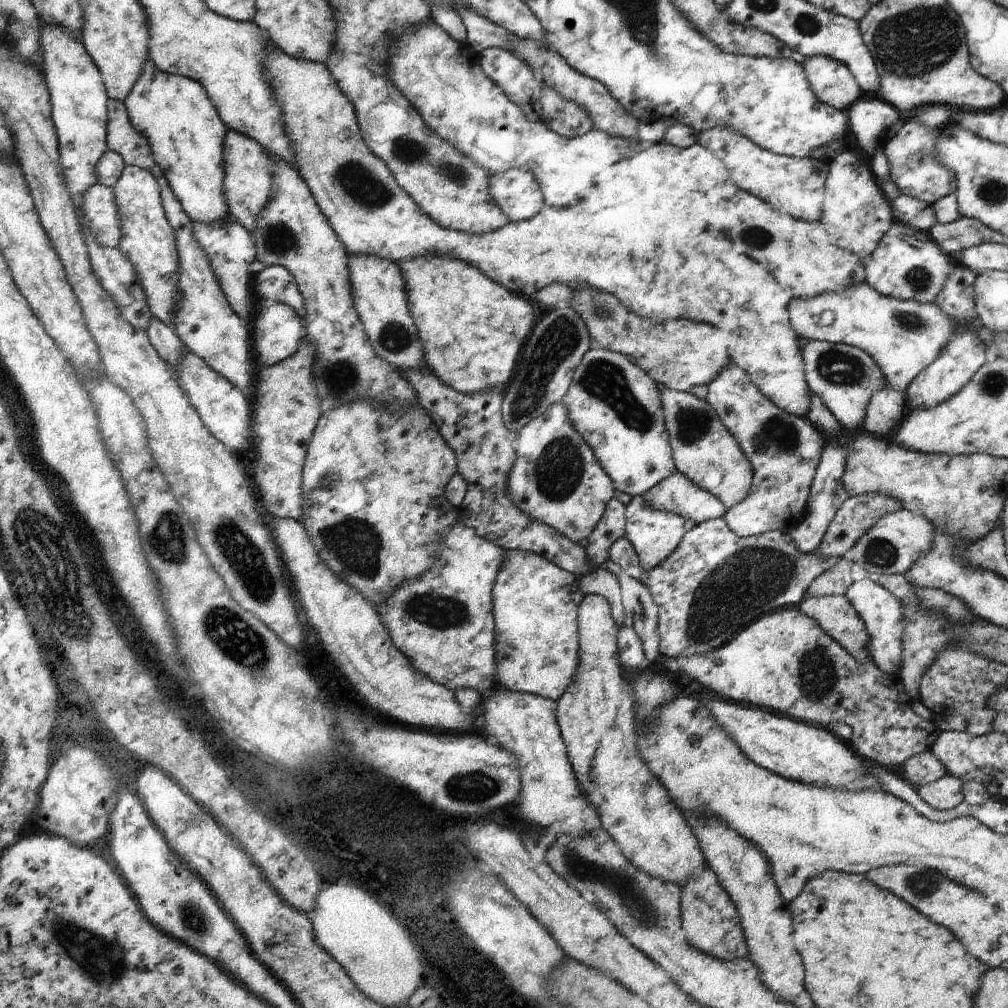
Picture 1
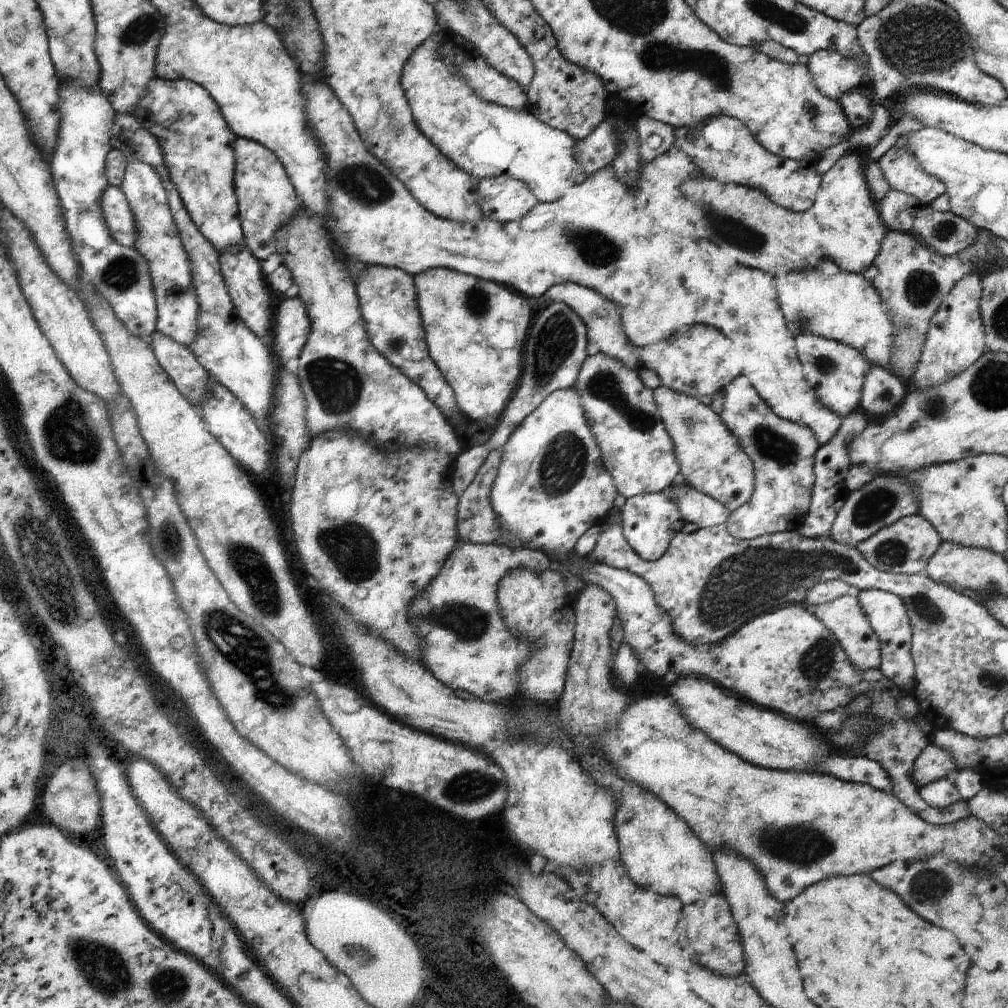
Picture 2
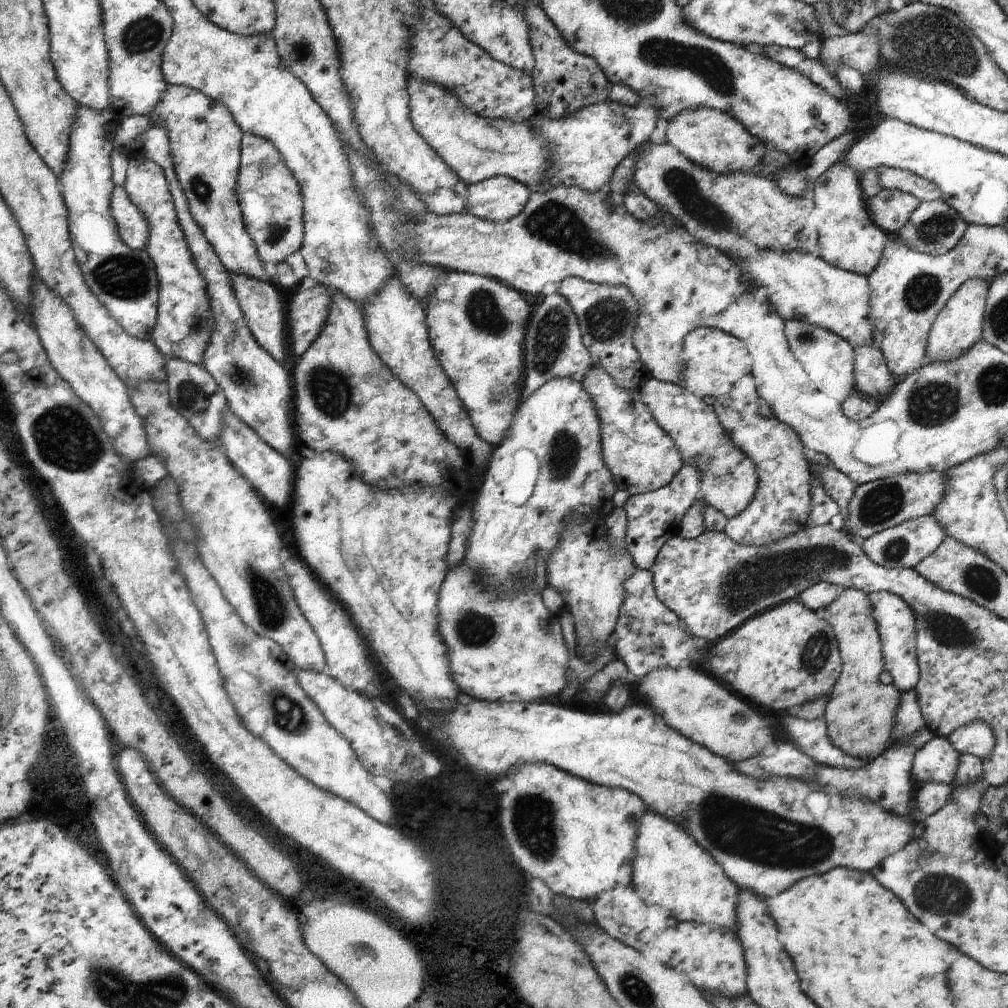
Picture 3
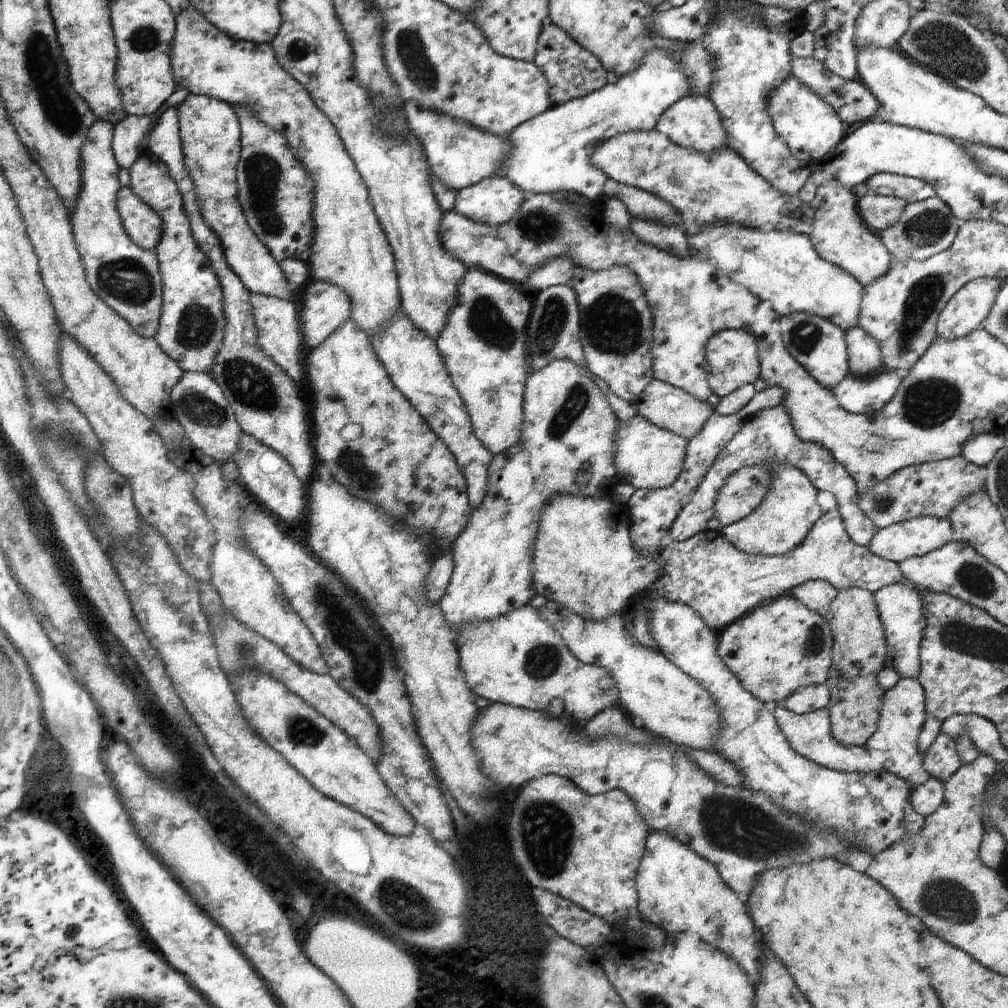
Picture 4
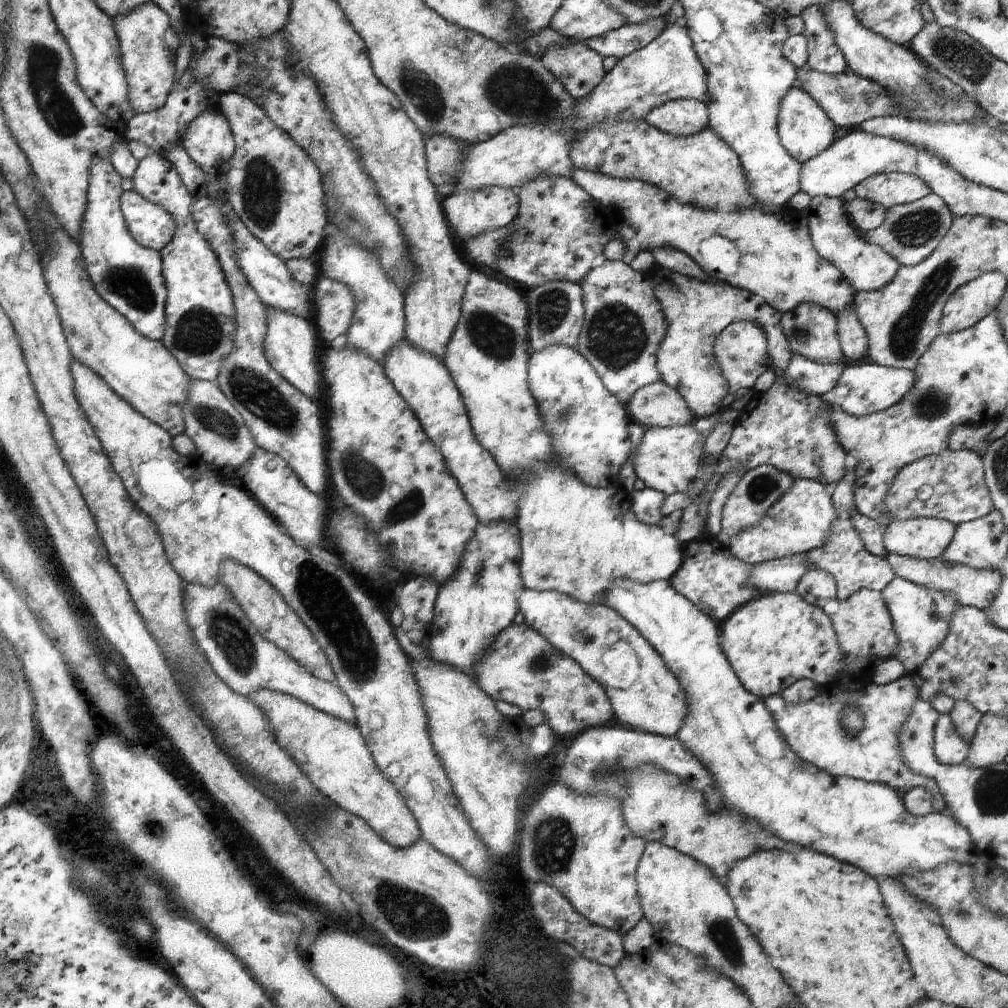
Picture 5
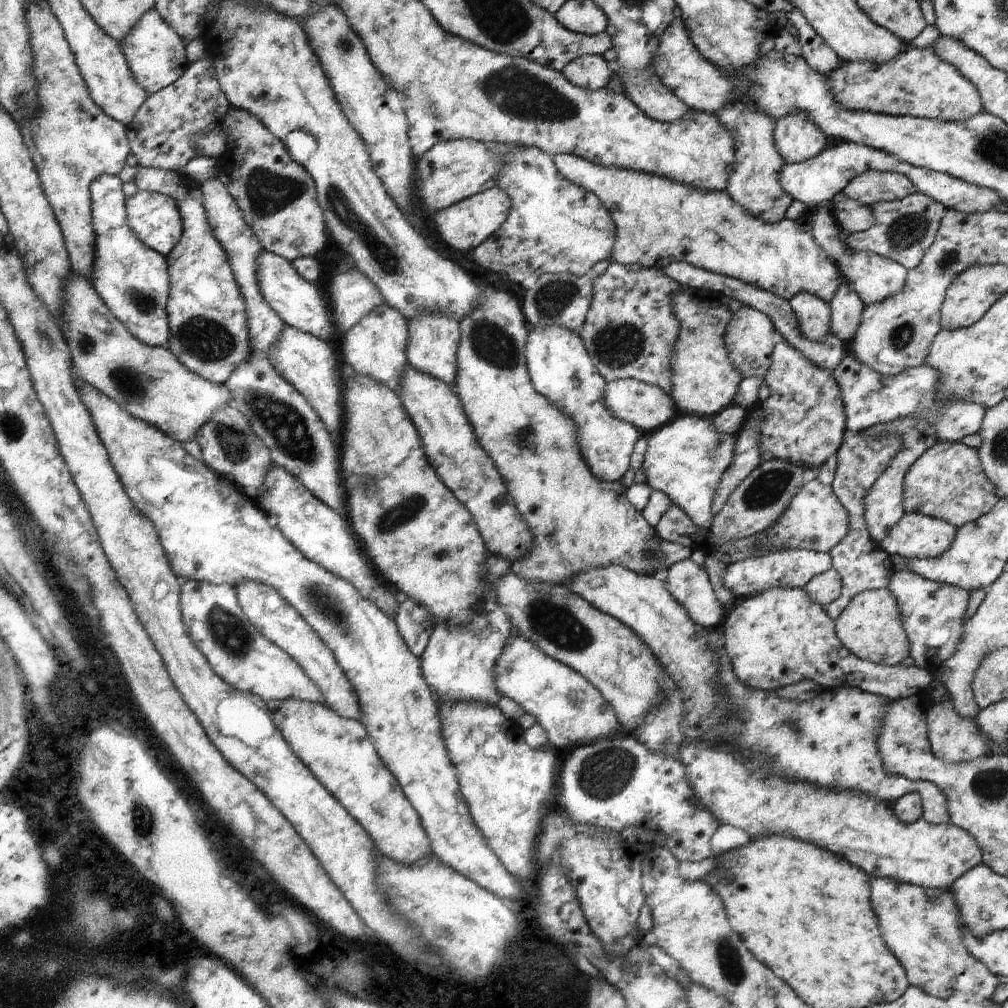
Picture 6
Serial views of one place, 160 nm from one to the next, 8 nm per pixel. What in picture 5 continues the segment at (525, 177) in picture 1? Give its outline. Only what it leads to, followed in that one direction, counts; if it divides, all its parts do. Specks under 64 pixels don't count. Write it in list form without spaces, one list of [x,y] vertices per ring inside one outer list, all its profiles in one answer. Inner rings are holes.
[[[491,186],[481,190],[461,190],[441,199],[441,210],[450,234],[457,244],[489,230],[499,230],[509,225],[517,214],[517,198],[511,189]]]

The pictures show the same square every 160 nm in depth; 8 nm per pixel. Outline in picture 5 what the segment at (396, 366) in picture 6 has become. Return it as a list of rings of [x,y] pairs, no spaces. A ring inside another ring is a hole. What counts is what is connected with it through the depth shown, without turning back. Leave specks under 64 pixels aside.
[[[330,225],[324,238],[325,244],[321,245],[315,257],[320,271],[319,276],[346,285],[355,300],[355,309],[345,334],[346,345],[363,352],[367,358],[382,365],[387,352],[393,346],[397,346],[405,336],[402,294],[391,284],[391,280],[387,280],[377,258],[373,258],[369,250],[363,250],[359,244],[343,238]]]

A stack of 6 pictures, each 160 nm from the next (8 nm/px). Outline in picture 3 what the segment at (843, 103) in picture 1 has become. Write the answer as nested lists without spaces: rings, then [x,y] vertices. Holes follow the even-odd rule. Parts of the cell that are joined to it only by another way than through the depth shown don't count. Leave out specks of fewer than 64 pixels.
[[[854,35],[829,37],[820,44],[818,61],[834,76],[836,62],[847,63],[864,77],[879,66],[879,41],[873,35]]]

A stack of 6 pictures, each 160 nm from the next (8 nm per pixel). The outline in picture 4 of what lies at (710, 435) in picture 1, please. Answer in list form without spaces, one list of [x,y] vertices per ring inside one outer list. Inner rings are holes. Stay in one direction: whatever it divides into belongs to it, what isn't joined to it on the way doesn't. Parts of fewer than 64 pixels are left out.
[[[653,378],[647,386],[644,386],[643,392],[639,394],[635,402],[632,402],[632,405],[636,414],[645,418],[653,426],[665,429],[687,440],[693,438],[701,430],[702,424],[714,412],[712,406],[706,401],[699,400],[684,390]],[[763,464],[743,467],[730,474],[716,494],[714,511],[724,527],[751,514],[762,502],[772,474]]]

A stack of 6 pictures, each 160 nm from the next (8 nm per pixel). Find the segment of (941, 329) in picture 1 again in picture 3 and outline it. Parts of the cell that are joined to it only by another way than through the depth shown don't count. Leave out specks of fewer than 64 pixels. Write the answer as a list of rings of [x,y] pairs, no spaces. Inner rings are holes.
[[[768,250],[760,256],[755,260],[735,261],[735,265],[752,283],[765,290],[767,300],[784,321],[805,321],[821,327],[840,336],[853,348],[875,343],[866,277],[831,266],[812,254],[799,251]]]

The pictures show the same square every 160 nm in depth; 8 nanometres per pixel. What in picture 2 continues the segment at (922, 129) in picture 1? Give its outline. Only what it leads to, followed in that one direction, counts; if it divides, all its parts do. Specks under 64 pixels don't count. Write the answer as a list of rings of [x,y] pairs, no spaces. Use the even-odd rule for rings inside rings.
[[[899,139],[876,164],[890,189],[917,198],[921,206],[929,205],[945,193],[945,186],[937,178],[923,173]]]

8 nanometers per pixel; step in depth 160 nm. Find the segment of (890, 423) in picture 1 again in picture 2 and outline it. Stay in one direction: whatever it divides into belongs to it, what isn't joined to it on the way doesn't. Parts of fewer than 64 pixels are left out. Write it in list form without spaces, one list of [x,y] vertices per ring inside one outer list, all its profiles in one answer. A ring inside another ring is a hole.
[[[876,365],[870,366],[862,380],[859,409],[869,419],[887,416],[907,394],[906,382]]]

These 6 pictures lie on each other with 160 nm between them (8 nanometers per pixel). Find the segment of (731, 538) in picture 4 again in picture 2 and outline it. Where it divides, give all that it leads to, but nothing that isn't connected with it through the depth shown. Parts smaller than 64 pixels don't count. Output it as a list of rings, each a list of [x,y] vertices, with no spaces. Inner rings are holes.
[[[733,373],[733,381],[715,392],[708,406],[736,439],[739,447],[752,463],[754,472],[752,494],[745,504],[728,512],[729,517],[723,525],[725,531],[738,540],[750,540],[780,531],[796,531],[799,524],[803,523],[810,504],[811,488],[814,484],[812,467],[815,452],[818,450],[815,436],[805,426],[781,419],[773,414],[742,375]]]

